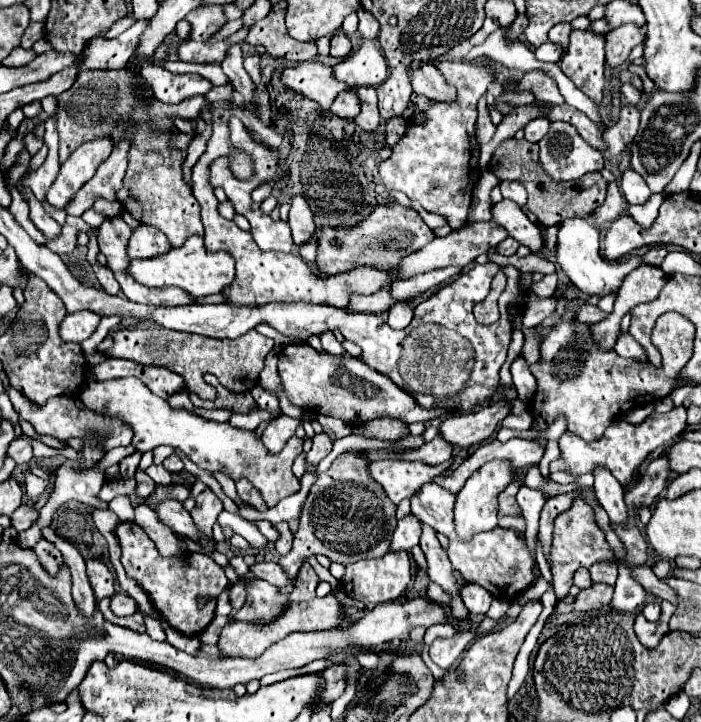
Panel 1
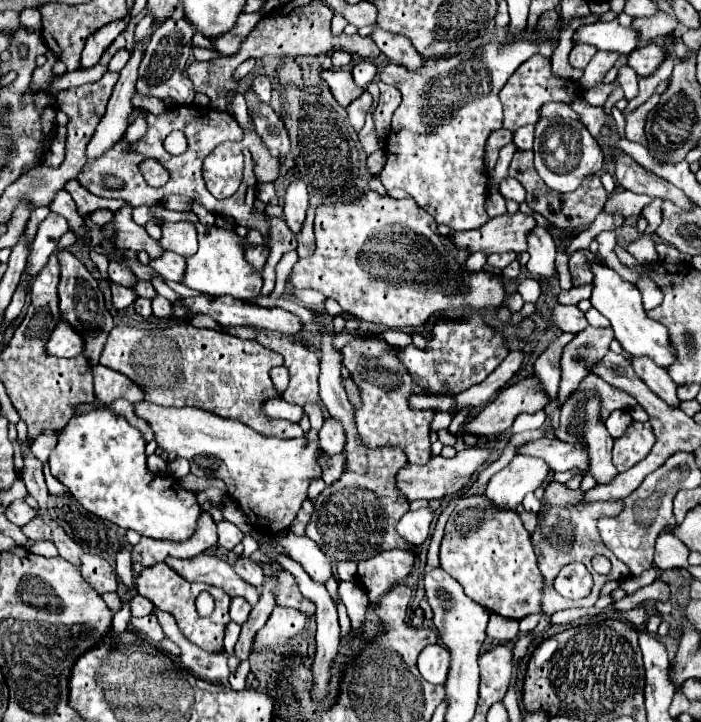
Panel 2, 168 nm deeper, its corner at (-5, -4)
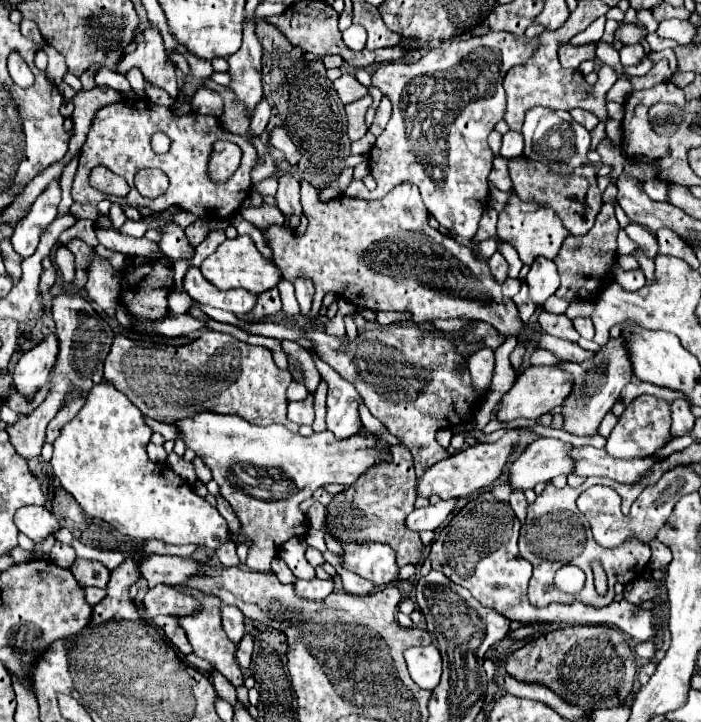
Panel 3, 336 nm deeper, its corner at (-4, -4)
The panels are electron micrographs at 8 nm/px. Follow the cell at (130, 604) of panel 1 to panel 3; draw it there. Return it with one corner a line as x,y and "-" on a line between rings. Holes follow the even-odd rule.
157,585
147,591
145,599
145,615
155,617
155,615
189,615
189,613
199,613
201,605
195,597
189,593
181,593
175,587
167,585

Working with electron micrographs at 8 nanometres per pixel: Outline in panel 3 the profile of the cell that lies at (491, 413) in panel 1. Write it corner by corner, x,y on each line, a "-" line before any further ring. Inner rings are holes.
527,367
517,377
517,383
503,395
501,399
501,411
497,413
499,421
513,421
519,417
527,419
539,419
541,415
557,409
563,405
563,401
571,395
571,389
575,385
575,379
561,367

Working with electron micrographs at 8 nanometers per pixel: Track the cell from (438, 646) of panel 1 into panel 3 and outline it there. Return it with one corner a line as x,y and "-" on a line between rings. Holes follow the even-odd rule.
435,645
411,647
403,653
411,679
421,689
435,689
441,679
441,655
-
413,657
413,659
411,659

